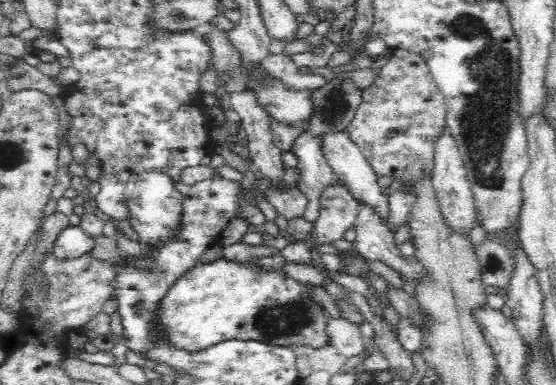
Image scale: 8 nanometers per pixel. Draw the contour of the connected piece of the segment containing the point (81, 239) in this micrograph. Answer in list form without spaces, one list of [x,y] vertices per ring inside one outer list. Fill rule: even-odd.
[[[74,221],[66,230],[60,232],[54,244],[54,256],[60,260],[76,260],[92,254],[96,248],[96,240],[88,236]]]

